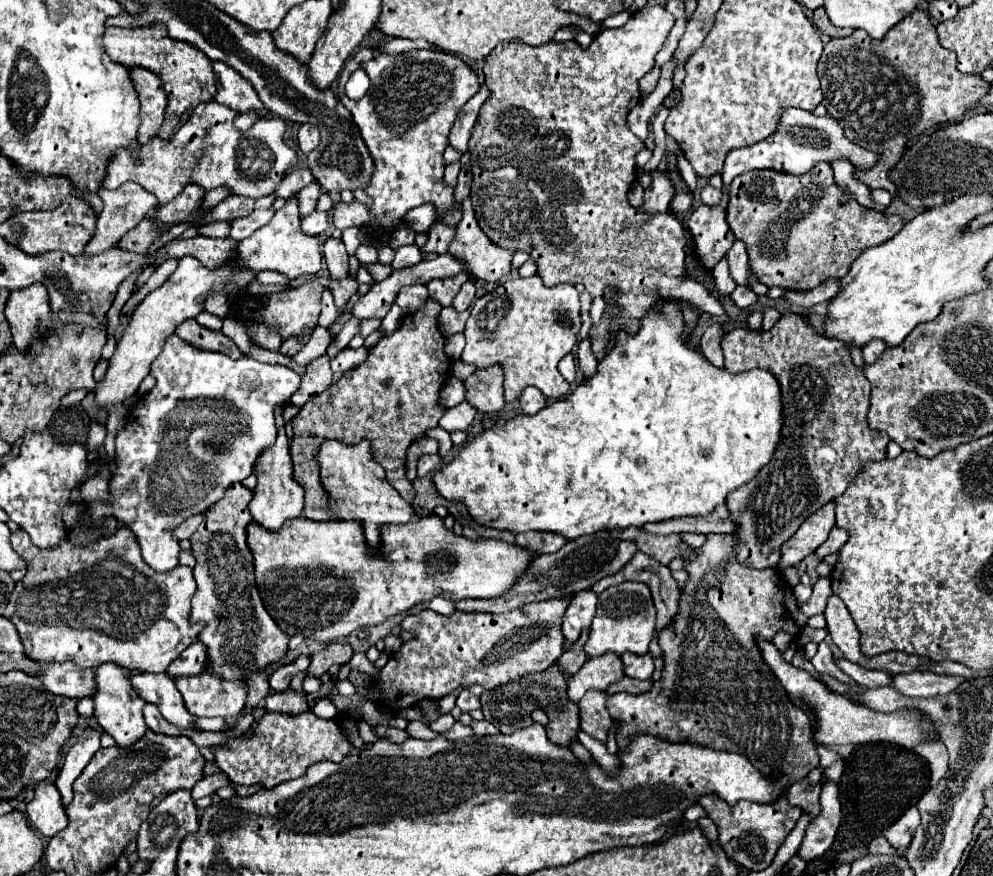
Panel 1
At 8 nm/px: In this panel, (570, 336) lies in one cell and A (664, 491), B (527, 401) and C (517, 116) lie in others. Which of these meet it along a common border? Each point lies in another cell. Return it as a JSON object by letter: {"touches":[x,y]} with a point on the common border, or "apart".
{"A":{"touches":[558,398]},"B":{"touches":[537,388]},"C":{"touches":[552,286]}}

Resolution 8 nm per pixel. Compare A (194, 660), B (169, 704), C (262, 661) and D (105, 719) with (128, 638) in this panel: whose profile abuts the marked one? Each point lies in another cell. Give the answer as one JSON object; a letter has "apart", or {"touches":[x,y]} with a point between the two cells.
{"A":{"touches":[179,654]},"B":{"touches":[148,672]},"C":{"touches":[190,622]},"D":{"touches":[116,663]}}

